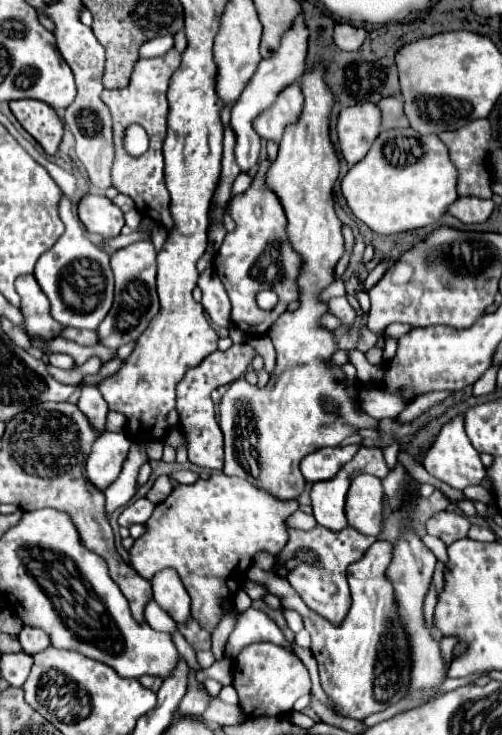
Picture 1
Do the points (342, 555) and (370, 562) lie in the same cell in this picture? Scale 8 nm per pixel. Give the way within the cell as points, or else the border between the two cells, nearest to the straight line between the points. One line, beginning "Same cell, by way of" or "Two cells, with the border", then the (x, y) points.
Two cells, with the border (348, 613), (351, 606), (351, 592), (347, 581), (348, 566), (357, 562), (377, 539)

